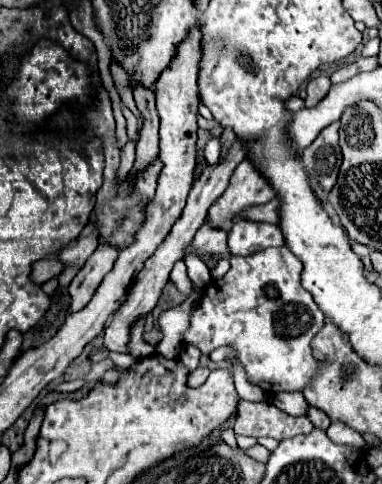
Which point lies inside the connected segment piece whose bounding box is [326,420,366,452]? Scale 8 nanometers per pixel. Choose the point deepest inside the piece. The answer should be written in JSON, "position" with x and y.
{"position":[340,433]}

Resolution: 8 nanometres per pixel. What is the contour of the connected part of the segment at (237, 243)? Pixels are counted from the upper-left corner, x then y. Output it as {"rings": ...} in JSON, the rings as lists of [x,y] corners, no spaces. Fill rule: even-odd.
{"rings":[[[236,222],[228,232],[228,250],[232,256],[248,256],[260,248],[278,248],[284,244],[282,230],[266,222]]]}

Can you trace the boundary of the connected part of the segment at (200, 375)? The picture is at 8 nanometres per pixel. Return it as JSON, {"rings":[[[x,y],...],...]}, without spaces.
{"rings":[[[196,368],[196,370],[188,376],[188,386],[190,386],[190,388],[198,388],[198,386],[202,386],[202,384],[206,382],[208,374],[210,374],[208,368]]]}

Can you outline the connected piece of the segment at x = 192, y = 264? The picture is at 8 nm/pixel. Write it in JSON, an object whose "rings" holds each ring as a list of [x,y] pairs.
{"rings":[[[188,252],[186,258],[184,258],[184,262],[186,262],[186,266],[188,266],[188,276],[190,276],[190,280],[196,284],[196,288],[202,290],[204,286],[208,286],[208,282],[210,282],[212,278],[210,278],[210,272],[208,272],[206,264],[198,258],[198,254],[196,254],[196,252]]]}

